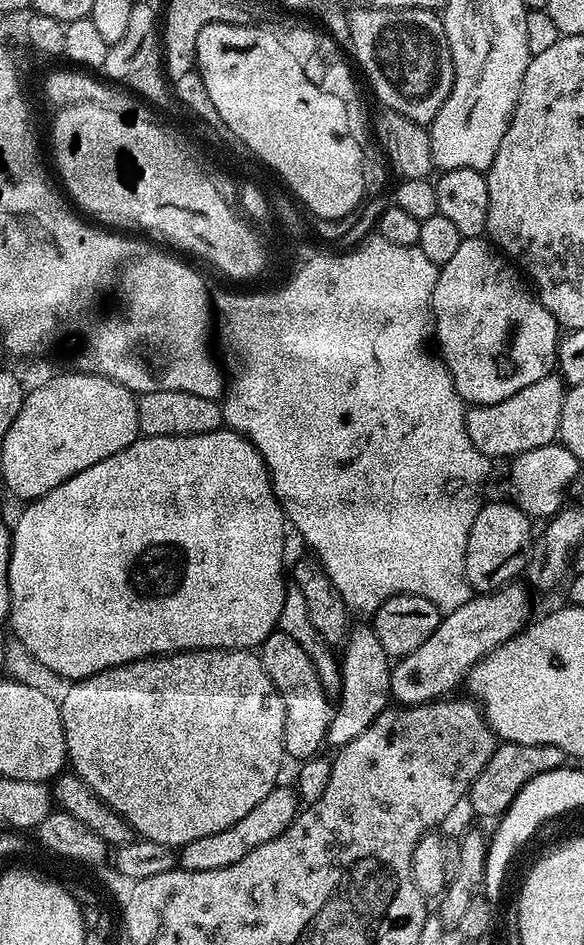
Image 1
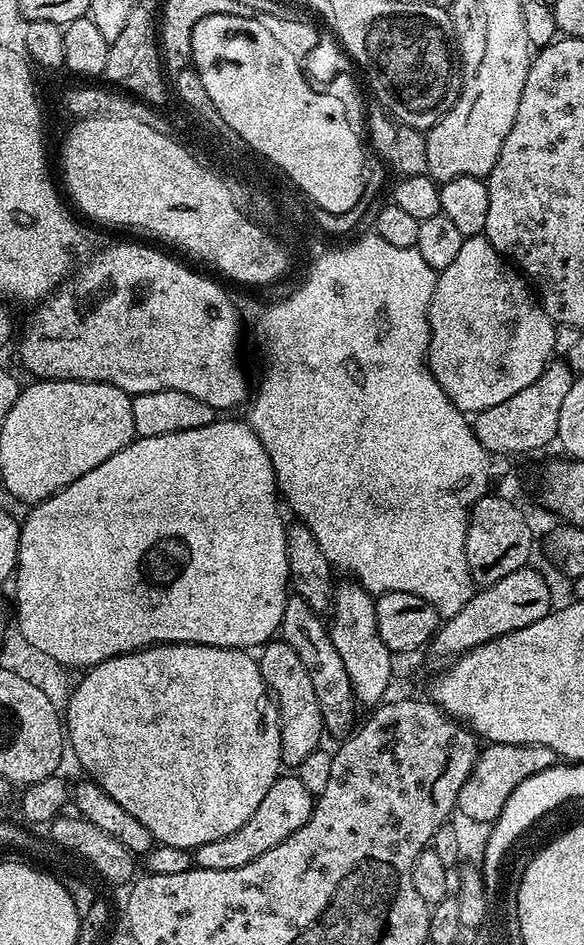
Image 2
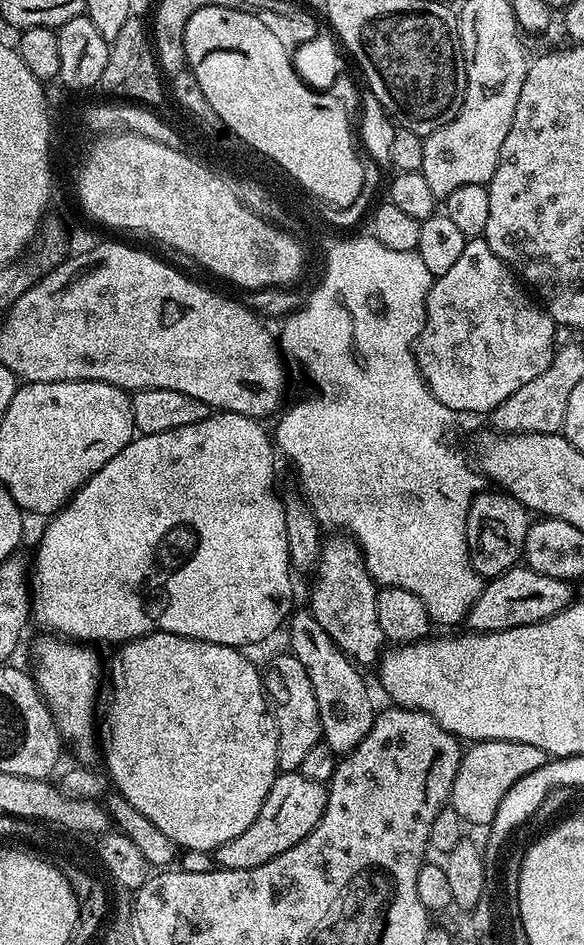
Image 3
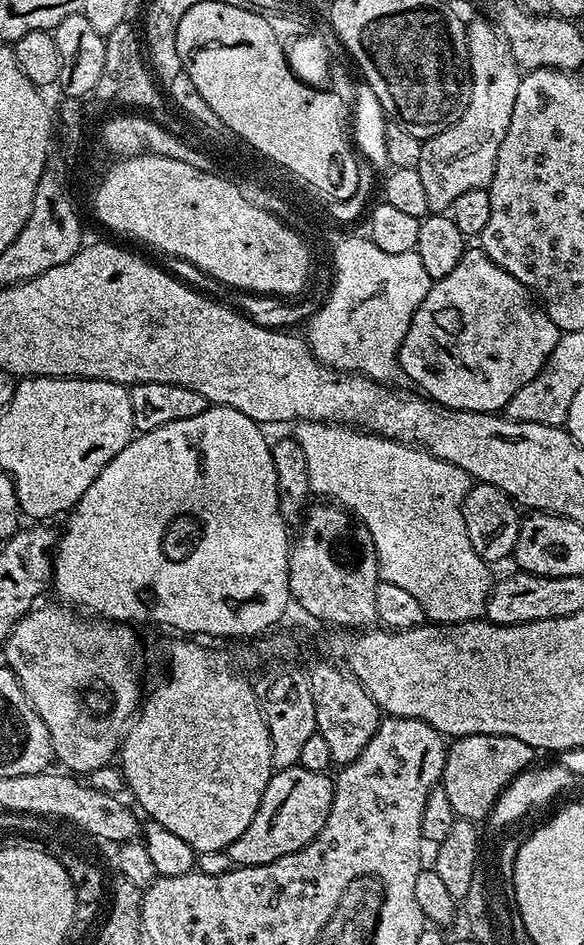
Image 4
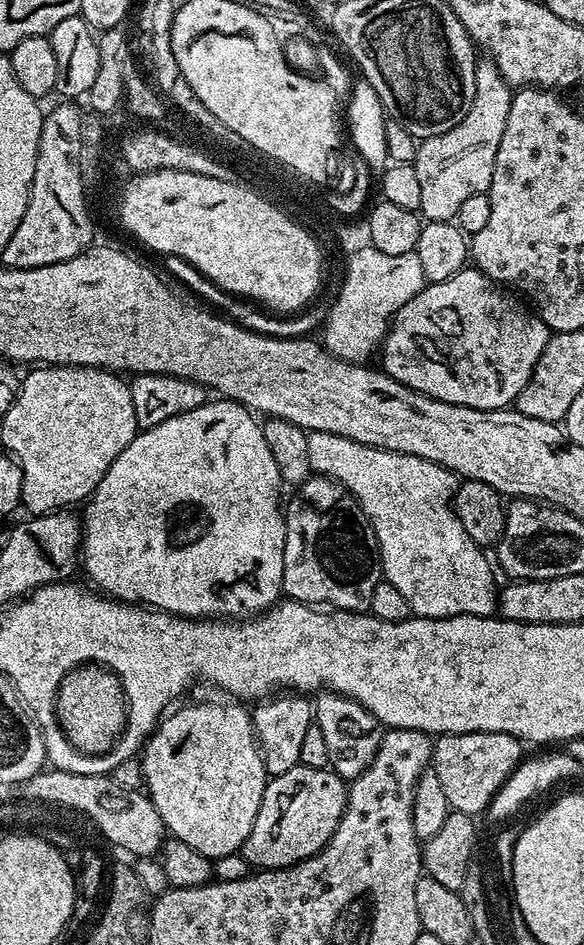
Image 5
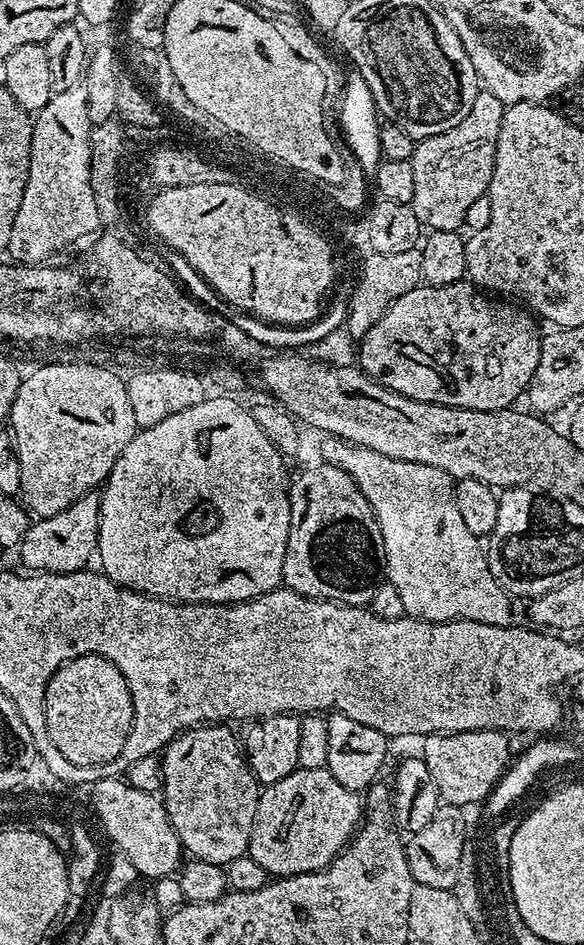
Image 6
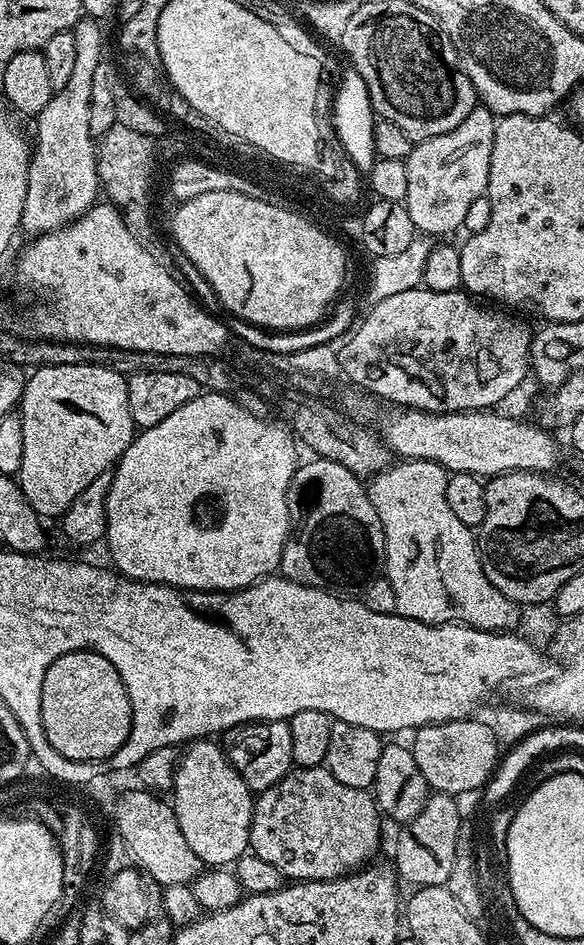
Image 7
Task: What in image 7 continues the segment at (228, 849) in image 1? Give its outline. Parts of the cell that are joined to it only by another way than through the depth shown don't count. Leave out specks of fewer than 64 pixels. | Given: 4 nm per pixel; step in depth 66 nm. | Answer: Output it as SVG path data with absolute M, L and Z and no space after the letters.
M324 766L296 768L255 797L248 842L251 851L256 852L262 862L278 866L289 881L337 880L365 867L373 859L371 856L380 848L380 820L382 813L371 791L342 786L342 782Z

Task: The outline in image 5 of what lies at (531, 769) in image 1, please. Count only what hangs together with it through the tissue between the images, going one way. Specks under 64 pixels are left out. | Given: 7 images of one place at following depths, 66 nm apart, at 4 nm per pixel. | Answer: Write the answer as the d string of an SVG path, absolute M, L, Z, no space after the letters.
M467 732L466 734L441 735L432 745L432 763L430 768L436 772L442 782L442 791L446 794L449 809L465 812L476 818L487 809L497 790L519 768L522 742L516 736L505 732Z

